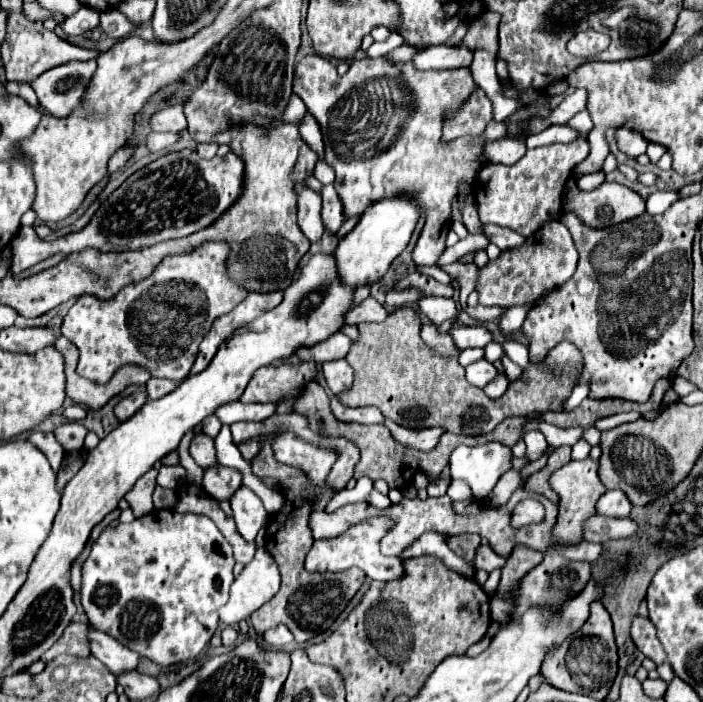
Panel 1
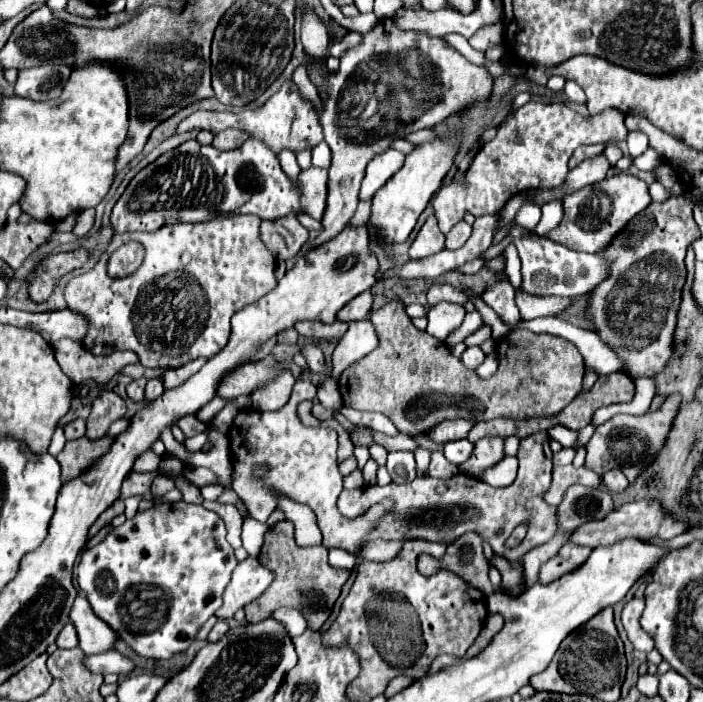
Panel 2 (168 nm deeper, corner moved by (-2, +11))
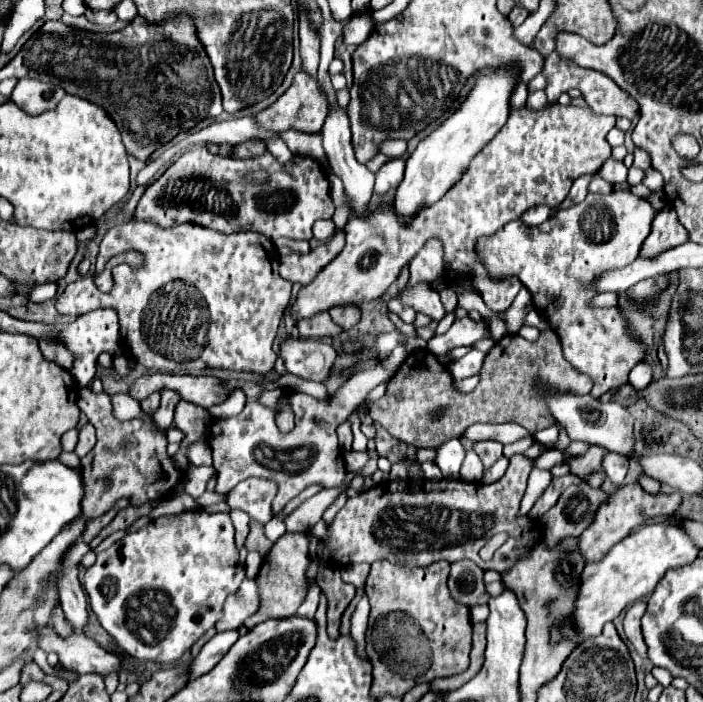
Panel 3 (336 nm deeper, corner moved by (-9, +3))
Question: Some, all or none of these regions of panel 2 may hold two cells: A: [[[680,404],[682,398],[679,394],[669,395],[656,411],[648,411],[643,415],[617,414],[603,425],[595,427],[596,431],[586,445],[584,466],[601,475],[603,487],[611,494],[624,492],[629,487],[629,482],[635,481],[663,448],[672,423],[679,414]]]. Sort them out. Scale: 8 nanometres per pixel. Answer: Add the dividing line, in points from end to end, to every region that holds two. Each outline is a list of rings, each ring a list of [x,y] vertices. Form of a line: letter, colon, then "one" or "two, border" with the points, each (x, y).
A: two, border (601, 475), (607, 470), (616, 467), (629, 481)

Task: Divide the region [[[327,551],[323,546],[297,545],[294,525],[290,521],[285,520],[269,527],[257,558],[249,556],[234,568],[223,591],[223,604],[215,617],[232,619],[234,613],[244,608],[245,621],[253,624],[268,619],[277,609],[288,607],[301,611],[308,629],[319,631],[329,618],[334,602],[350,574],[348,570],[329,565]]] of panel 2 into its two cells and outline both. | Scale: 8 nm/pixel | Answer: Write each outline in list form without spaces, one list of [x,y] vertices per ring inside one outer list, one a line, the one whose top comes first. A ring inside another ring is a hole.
[[[285,520],[269,527],[257,558],[259,563],[272,571],[274,579],[260,597],[244,606],[247,624],[264,621],[277,609],[288,607],[301,611],[306,618],[308,629],[319,631],[329,618],[334,602],[350,574],[348,570],[329,565],[327,551],[323,546],[297,545],[294,525],[290,521]]]
[[[248,557],[234,568],[232,576],[223,591],[223,604],[215,613],[222,620],[234,618],[234,613],[244,608],[264,593],[271,585],[272,571],[258,562],[258,558]]]

